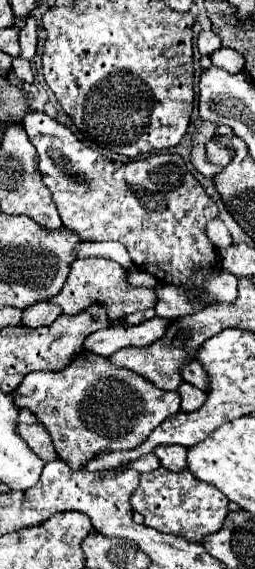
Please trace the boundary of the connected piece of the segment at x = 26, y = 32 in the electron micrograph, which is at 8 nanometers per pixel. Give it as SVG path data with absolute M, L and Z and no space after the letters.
M30 16L20 28L20 48L22 48L20 56L32 60L36 56L36 46L38 46L38 24L36 18Z

